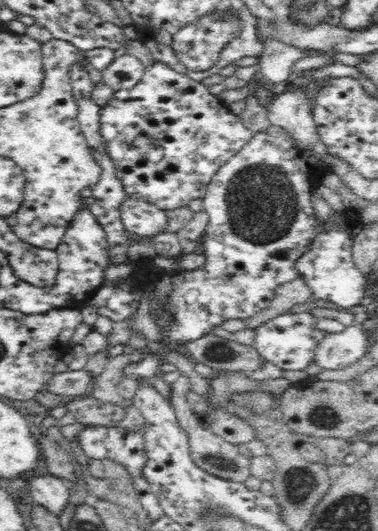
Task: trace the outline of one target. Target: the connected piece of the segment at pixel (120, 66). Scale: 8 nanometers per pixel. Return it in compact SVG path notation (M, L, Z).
M118 53L112 64L102 70L102 82L115 92L126 91L143 80L145 68L135 56Z

